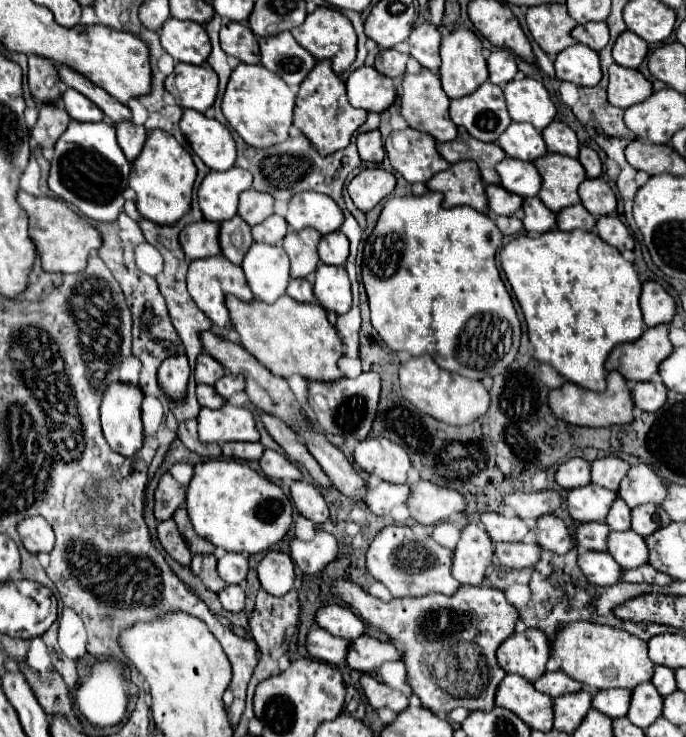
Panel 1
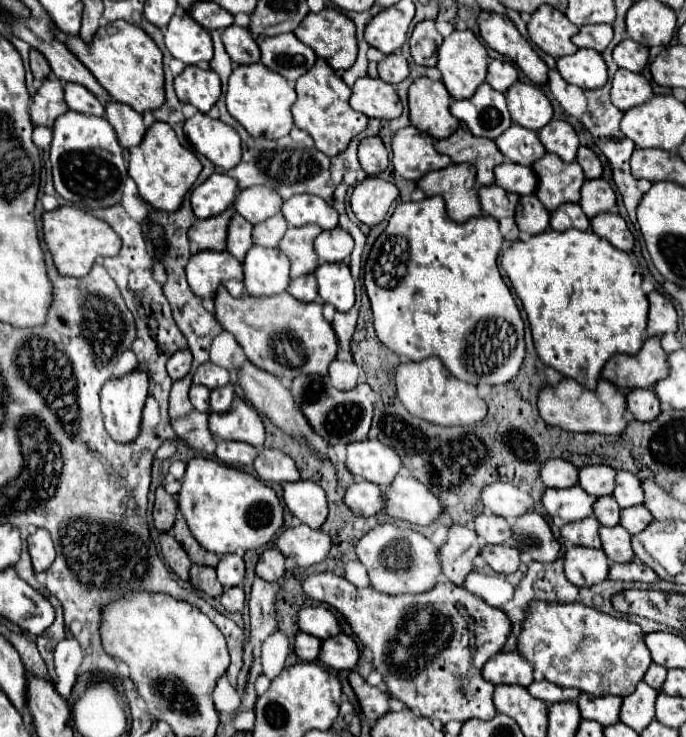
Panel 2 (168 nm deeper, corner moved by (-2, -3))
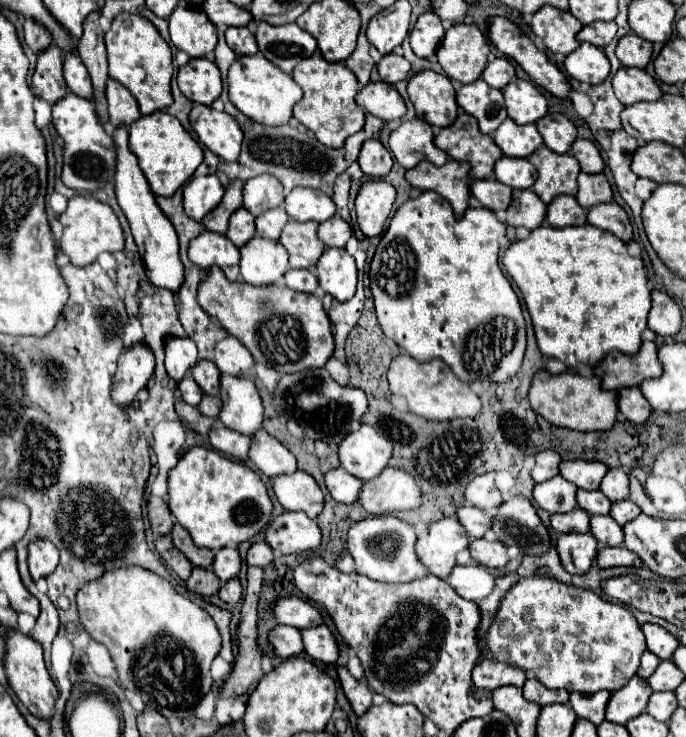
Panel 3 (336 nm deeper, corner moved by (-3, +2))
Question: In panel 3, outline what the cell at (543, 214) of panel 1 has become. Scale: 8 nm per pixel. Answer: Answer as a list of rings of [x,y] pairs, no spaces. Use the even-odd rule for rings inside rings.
[[[513,190],[511,204],[507,208],[507,222],[509,226],[525,226],[527,230],[535,230],[545,220],[547,206],[533,190]]]

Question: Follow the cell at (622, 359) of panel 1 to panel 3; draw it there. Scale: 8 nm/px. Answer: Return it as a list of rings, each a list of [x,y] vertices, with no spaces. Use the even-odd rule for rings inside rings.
[[[643,342],[635,356],[621,352],[609,352],[595,368],[595,376],[601,378],[603,390],[621,390],[639,386],[645,378],[661,376],[663,368],[657,358],[655,342]]]

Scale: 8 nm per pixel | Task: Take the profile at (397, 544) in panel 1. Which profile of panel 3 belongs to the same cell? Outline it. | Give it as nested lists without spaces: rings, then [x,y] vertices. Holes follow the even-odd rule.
[[[369,516],[365,520],[359,520],[351,524],[347,532],[347,550],[353,556],[355,572],[369,576],[379,582],[397,584],[397,582],[409,582],[415,578],[427,576],[427,568],[421,564],[421,560],[415,554],[415,532],[409,524],[395,516]]]

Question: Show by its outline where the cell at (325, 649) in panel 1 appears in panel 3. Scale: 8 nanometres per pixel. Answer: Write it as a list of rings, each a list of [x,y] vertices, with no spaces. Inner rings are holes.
[[[275,626],[269,632],[269,644],[273,646],[273,654],[279,658],[291,658],[299,656],[303,652],[301,632],[293,626]]]

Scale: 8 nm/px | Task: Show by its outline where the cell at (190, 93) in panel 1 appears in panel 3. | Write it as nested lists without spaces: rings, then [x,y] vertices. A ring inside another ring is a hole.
[[[191,58],[185,66],[181,66],[177,72],[177,84],[191,102],[205,106],[211,106],[223,90],[221,72],[217,64],[207,58]]]

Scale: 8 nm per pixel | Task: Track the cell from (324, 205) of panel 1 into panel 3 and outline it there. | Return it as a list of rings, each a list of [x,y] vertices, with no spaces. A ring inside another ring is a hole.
[[[293,188],[285,196],[285,210],[297,222],[325,222],[335,216],[333,200],[313,188]]]

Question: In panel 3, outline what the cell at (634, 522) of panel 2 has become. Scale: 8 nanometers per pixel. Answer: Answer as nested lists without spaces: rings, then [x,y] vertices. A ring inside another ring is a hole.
[[[631,500],[615,502],[615,504],[611,506],[611,512],[609,512],[609,516],[611,516],[619,526],[623,526],[623,524],[631,522],[637,514],[641,514],[641,510],[639,510],[639,508],[637,508],[637,504],[633,504]]]

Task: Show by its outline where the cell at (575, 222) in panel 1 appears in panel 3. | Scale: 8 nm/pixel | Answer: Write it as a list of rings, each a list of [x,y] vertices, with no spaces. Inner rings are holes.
[[[561,194],[547,206],[547,224],[553,228],[581,226],[587,222],[585,210],[577,204],[575,196]]]

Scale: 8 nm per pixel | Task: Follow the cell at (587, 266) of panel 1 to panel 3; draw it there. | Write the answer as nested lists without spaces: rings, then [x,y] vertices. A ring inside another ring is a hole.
[[[591,224],[551,228],[539,226],[529,238],[513,242],[503,254],[503,266],[521,290],[533,320],[537,346],[549,358],[559,358],[569,370],[577,364],[595,366],[611,350],[637,354],[641,348],[641,332],[647,328],[651,309],[651,290],[647,286],[647,270],[641,258],[629,256],[625,244],[611,232]]]

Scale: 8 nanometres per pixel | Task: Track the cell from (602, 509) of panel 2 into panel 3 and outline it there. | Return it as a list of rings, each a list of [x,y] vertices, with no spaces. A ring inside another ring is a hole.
[[[579,490],[577,506],[583,508],[587,514],[609,514],[609,510],[611,510],[611,502],[599,490],[595,490],[595,492]]]

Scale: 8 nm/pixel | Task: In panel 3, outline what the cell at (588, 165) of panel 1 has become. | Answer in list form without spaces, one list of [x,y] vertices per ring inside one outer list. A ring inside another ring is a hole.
[[[577,138],[573,142],[569,154],[573,154],[579,160],[581,172],[585,172],[585,170],[603,170],[603,158],[599,154],[599,148],[591,140]]]

